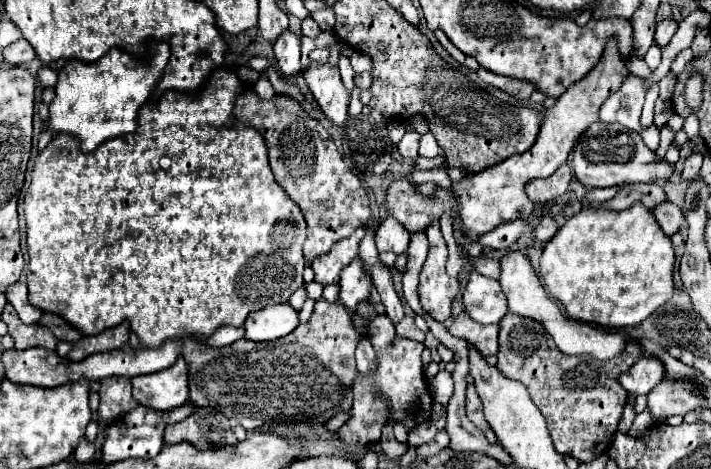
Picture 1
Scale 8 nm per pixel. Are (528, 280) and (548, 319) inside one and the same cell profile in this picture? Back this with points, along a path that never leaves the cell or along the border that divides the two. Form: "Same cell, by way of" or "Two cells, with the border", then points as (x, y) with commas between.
Same cell, by way of (537, 300)

